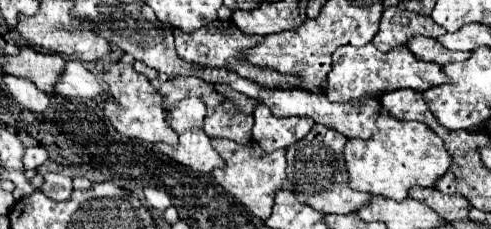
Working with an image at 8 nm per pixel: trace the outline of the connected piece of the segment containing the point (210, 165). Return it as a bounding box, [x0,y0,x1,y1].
[157,97,225,173]

